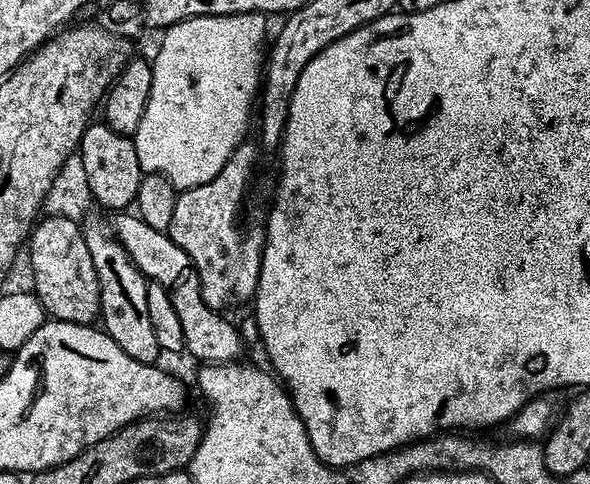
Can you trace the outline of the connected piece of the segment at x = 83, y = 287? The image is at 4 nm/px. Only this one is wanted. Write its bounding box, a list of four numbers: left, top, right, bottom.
[26,216,100,326]

